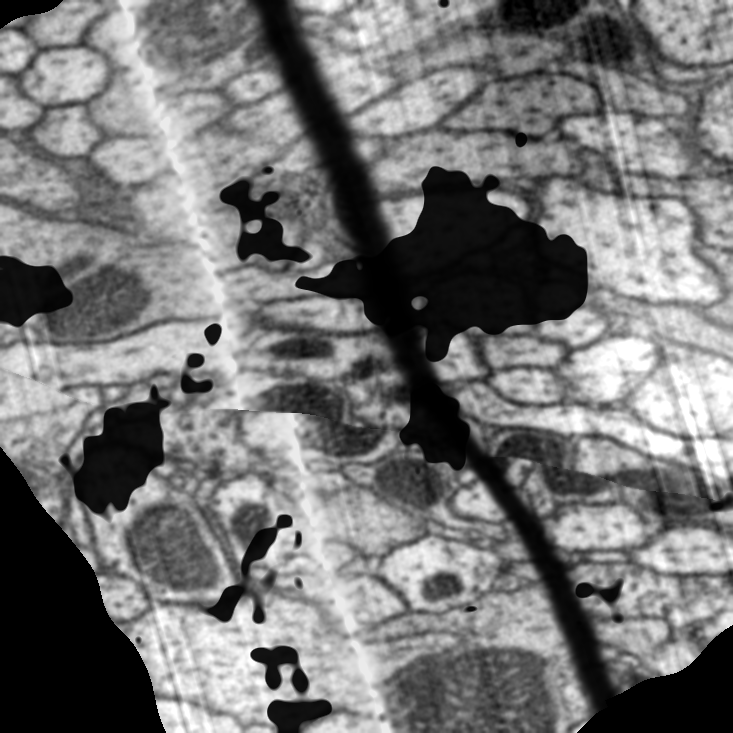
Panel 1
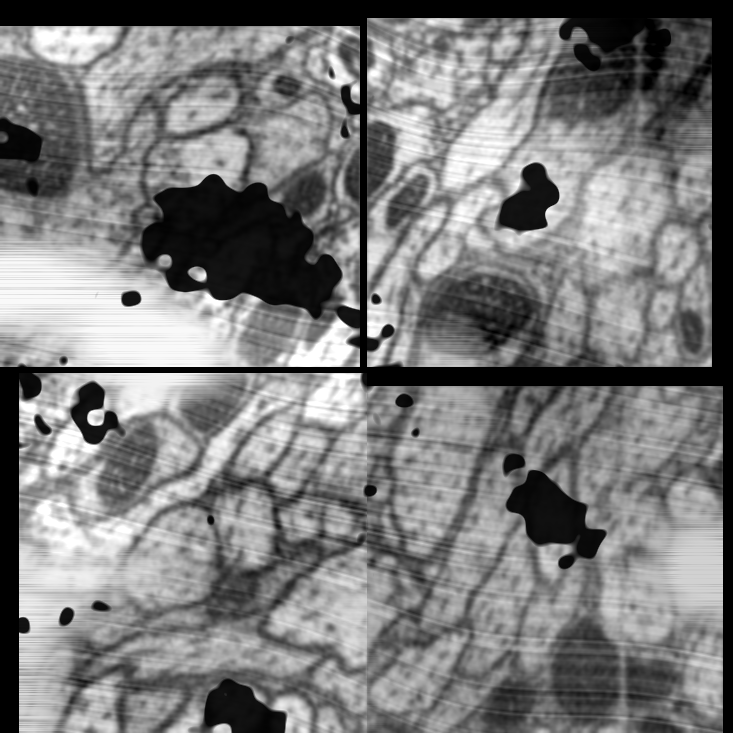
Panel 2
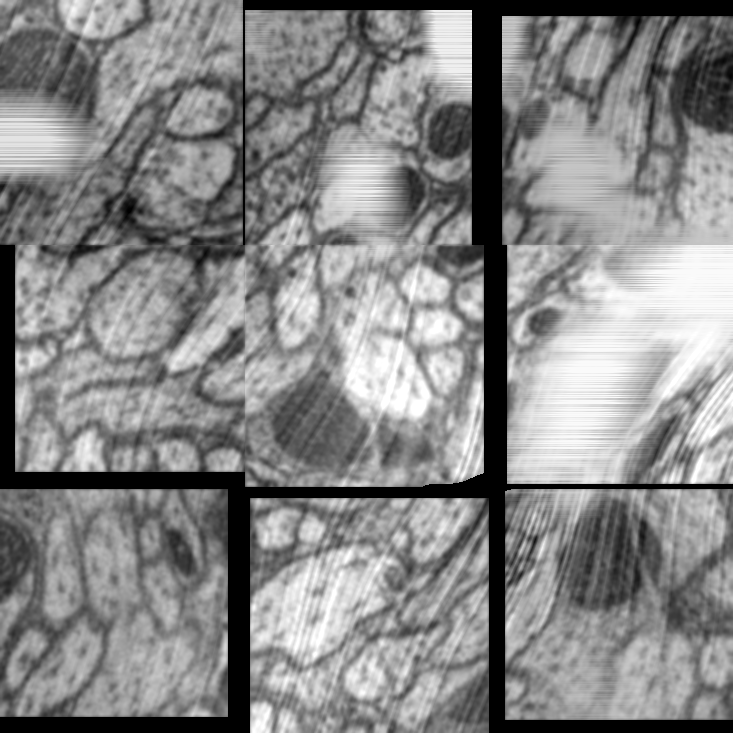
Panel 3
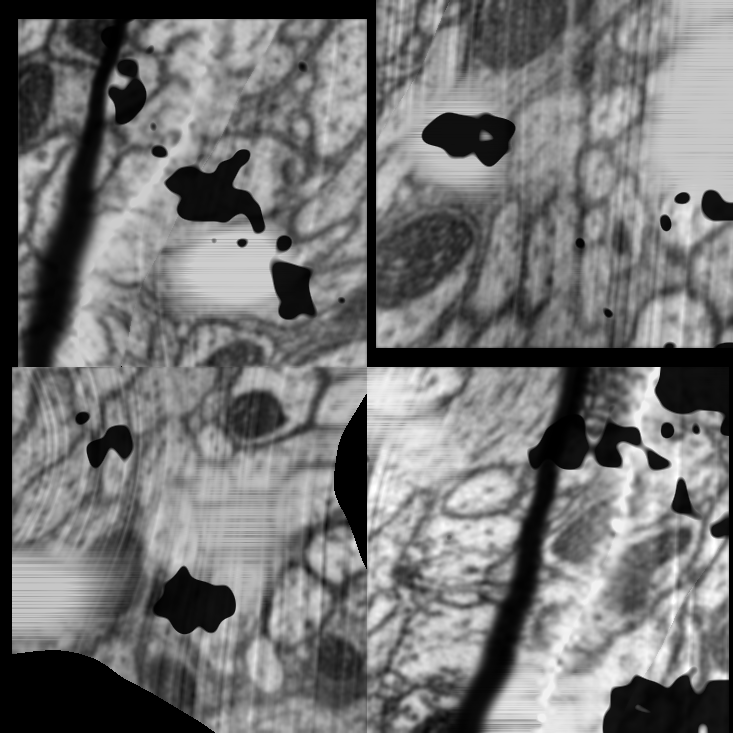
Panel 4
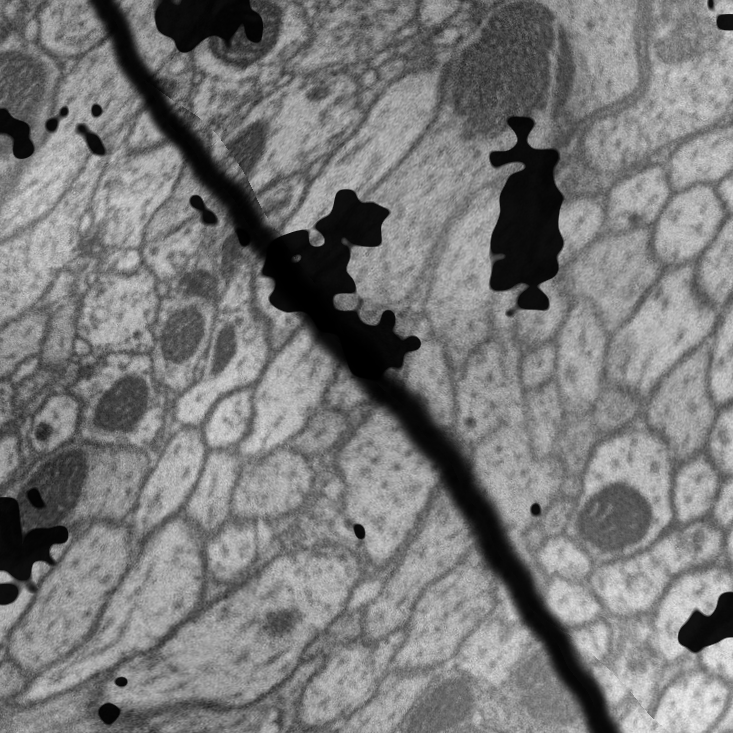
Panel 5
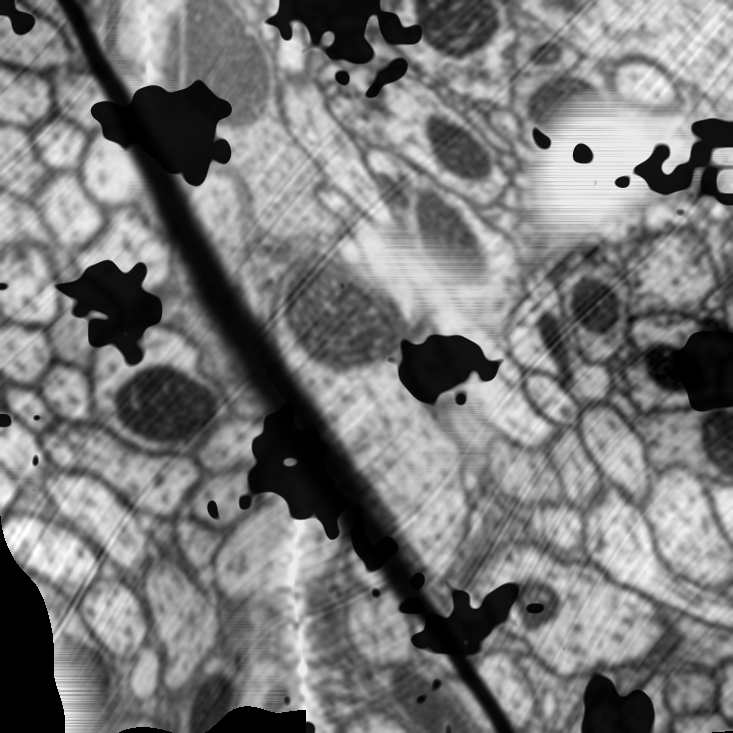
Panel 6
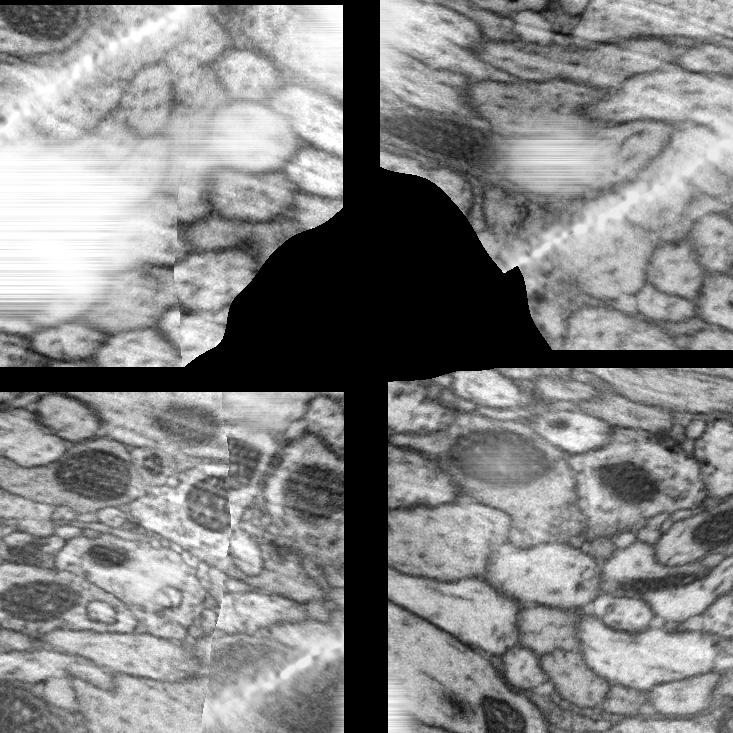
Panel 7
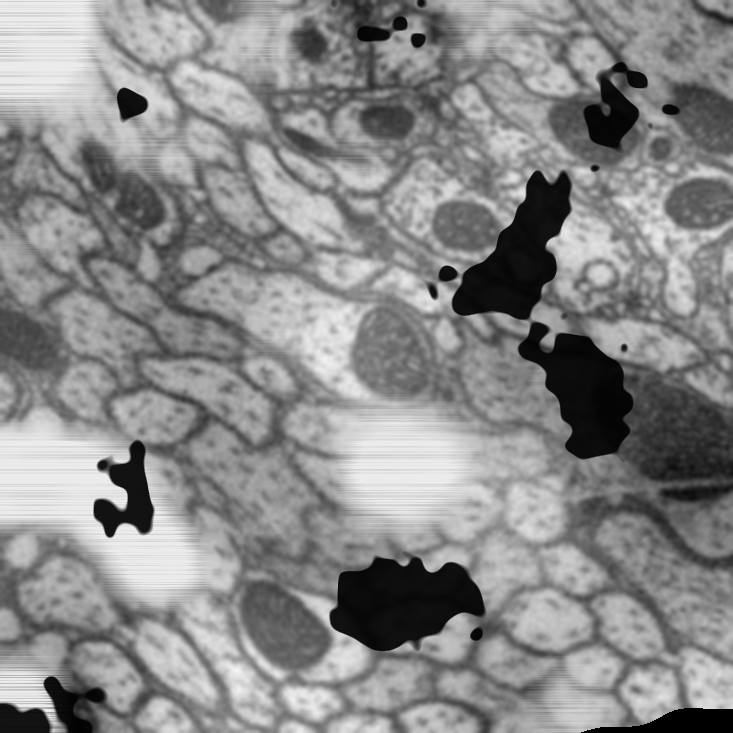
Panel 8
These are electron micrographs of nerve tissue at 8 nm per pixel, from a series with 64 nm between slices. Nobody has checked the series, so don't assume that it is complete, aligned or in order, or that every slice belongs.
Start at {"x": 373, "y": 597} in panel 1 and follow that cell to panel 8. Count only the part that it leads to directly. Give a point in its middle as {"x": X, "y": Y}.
{"x": 593, "y": 62}

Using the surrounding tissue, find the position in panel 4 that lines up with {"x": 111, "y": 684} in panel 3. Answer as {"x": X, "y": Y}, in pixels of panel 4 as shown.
{"x": 159, "y": 375}

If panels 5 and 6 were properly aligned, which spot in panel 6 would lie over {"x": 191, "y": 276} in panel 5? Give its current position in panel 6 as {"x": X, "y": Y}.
{"x": 582, "y": 243}

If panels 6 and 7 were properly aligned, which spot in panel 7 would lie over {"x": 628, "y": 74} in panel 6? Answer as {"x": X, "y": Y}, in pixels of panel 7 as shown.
{"x": 96, "y": 424}

